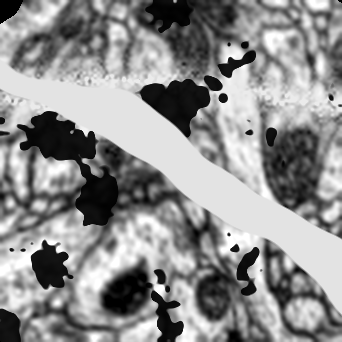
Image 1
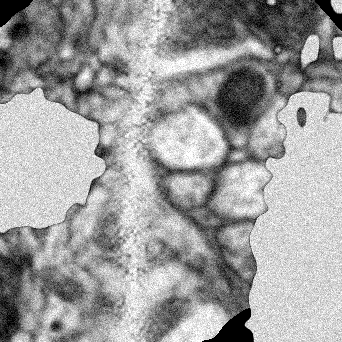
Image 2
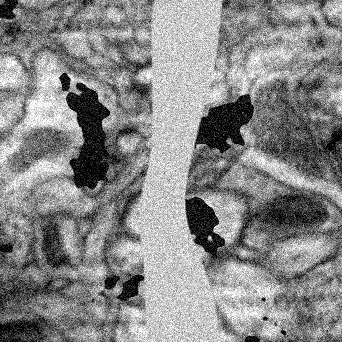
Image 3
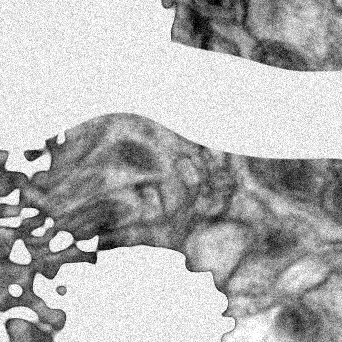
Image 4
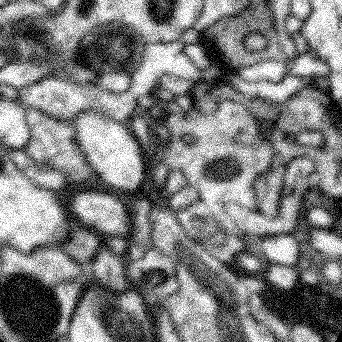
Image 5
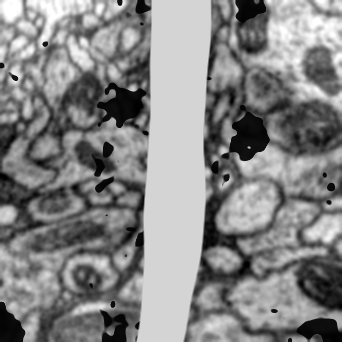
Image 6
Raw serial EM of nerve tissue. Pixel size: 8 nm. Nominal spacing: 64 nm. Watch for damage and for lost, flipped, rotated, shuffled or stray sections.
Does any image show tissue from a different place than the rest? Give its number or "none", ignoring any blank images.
1

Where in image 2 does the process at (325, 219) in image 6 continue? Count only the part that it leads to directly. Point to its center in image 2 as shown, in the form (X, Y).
(273, 135)

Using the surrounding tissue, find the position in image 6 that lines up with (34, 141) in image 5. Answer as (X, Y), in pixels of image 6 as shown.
(290, 236)

